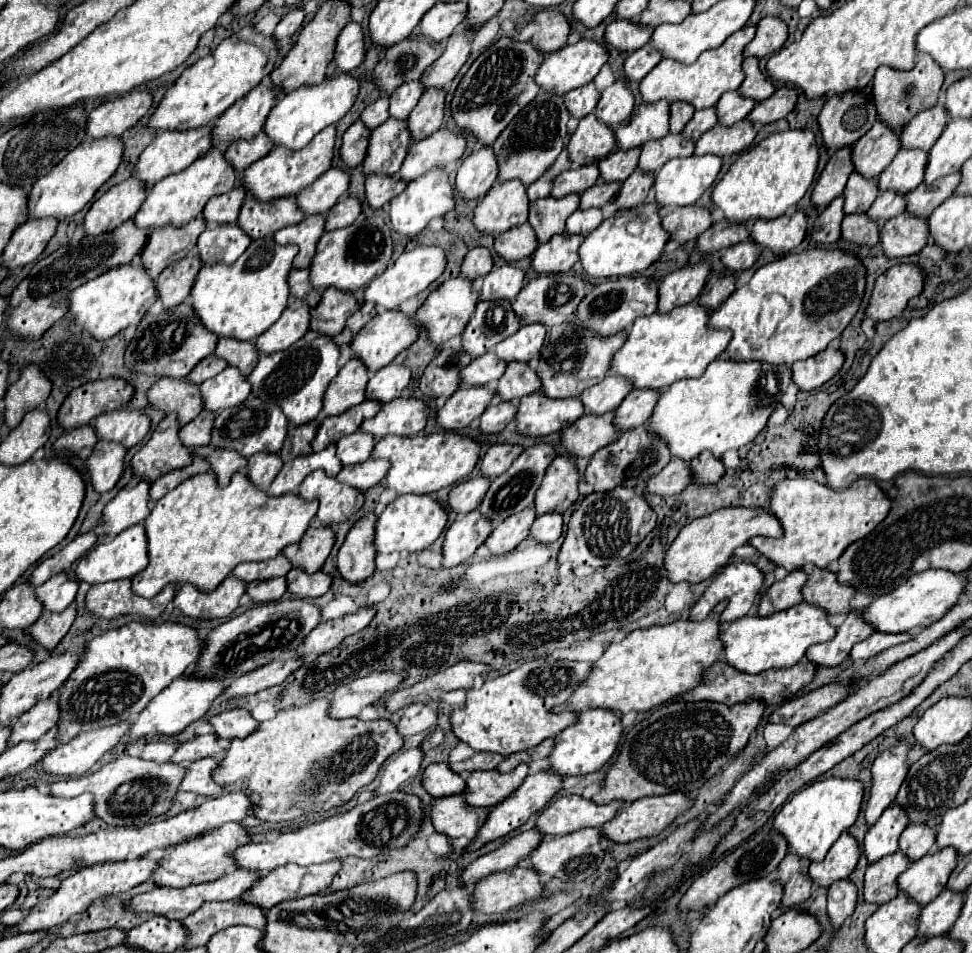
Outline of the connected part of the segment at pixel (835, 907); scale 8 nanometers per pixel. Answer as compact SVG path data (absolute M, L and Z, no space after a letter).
M850 879L836 881L834 885L828 887L828 915L834 929L838 929L840 923L846 917L850 917L856 905L856 897L858 897L858 889Z

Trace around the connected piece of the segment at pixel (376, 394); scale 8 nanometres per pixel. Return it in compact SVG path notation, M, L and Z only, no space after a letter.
M390 363L390 365L386 365L386 367L382 367L370 375L366 397L376 399L380 403L392 401L392 399L400 397L402 389L408 387L410 377L412 377L410 367Z

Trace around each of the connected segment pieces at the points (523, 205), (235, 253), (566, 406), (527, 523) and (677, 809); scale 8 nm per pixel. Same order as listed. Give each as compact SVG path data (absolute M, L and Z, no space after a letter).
M518 179L496 181L474 211L474 225L482 233L504 233L528 219L526 185Z
M222 223L208 227L200 239L198 239L198 249L200 249L200 259L204 265L214 265L214 263L234 263L250 245L250 237L242 233L238 223Z
M542 391L530 393L520 399L516 421L520 435L550 435L572 425L584 415L584 405L578 397L550 399Z
M526 507L526 509L522 509L522 513L514 513L514 515L506 517L486 539L486 545L490 547L490 551L494 555L504 555L504 553L516 549L530 535L530 527L536 517L538 515L536 515L534 507Z
M670 793L670 795L662 795L662 797L636 799L630 805L622 805L620 811L612 817L612 821L602 825L602 837L612 843L628 843L628 841L636 841L640 837L658 835L676 819L676 815L684 813L690 805L692 805L692 801L684 793Z

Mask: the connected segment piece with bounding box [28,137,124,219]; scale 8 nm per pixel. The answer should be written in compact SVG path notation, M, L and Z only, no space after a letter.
M120 137L86 139L74 151L70 151L46 177L40 177L30 191L28 199L28 219L34 217L58 217L66 219L84 209L84 205L94 197L94 193L116 173L124 153L124 143Z

